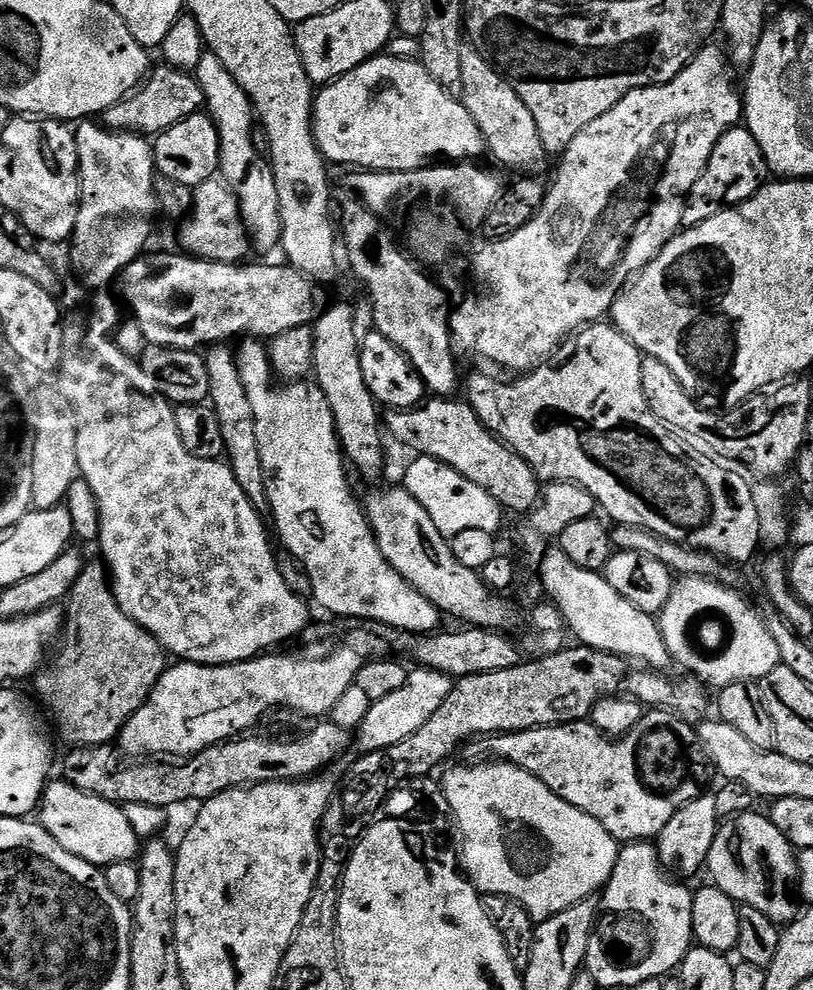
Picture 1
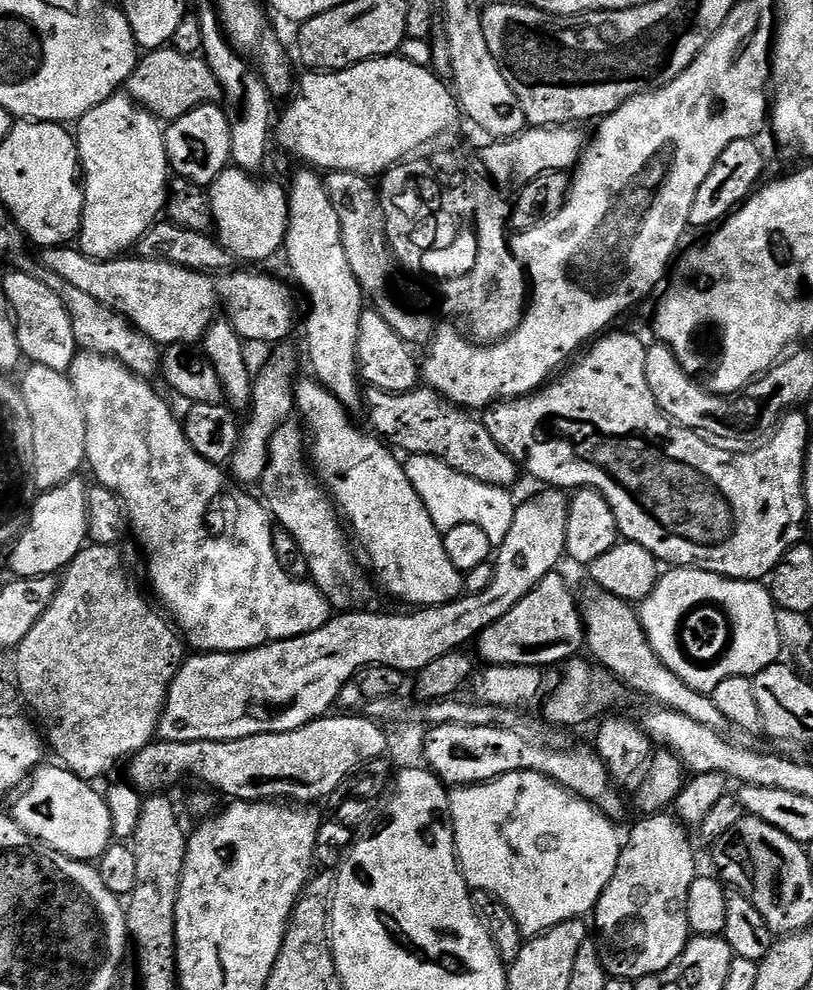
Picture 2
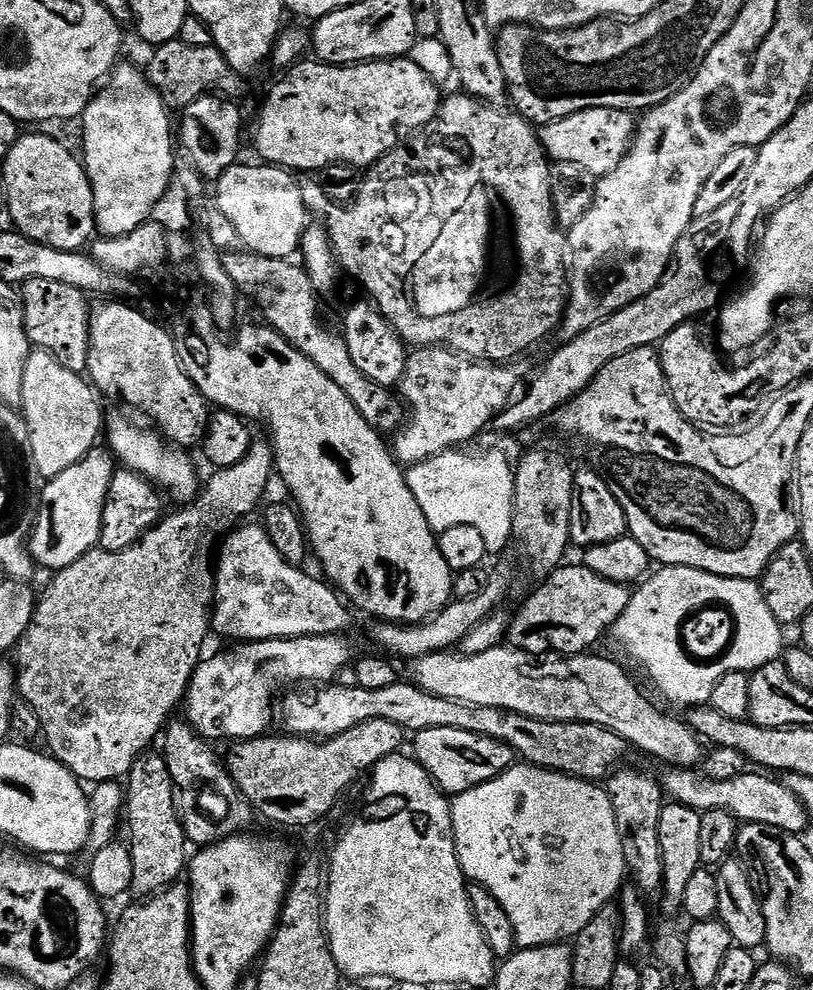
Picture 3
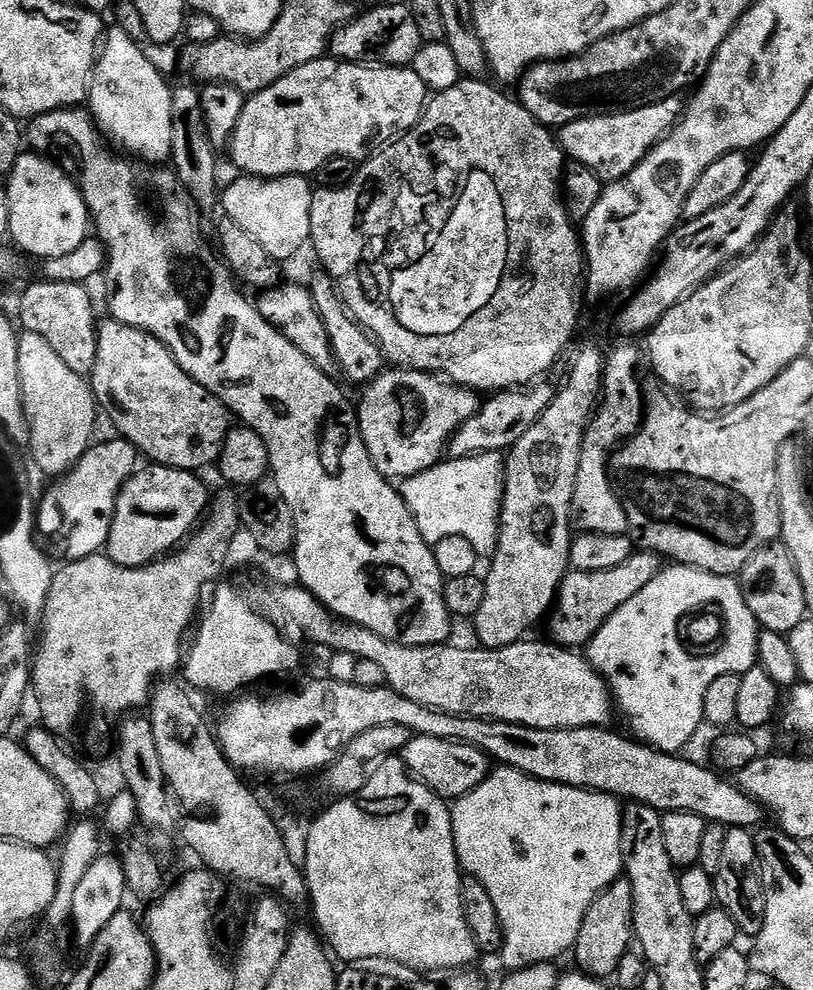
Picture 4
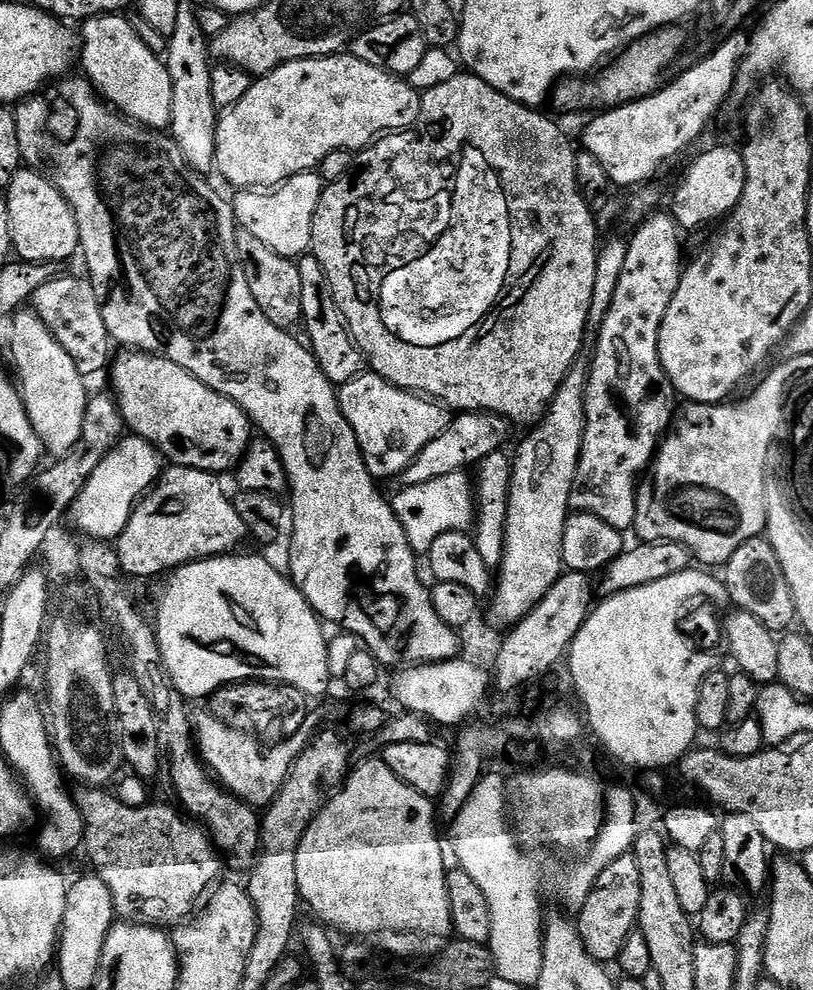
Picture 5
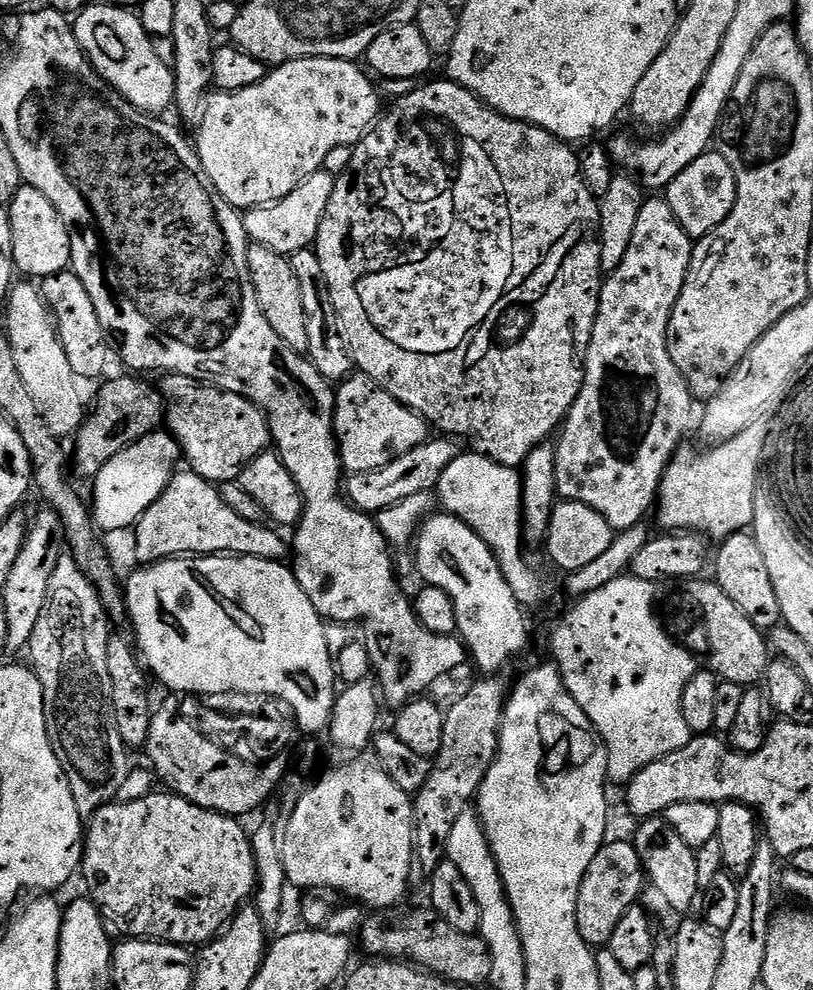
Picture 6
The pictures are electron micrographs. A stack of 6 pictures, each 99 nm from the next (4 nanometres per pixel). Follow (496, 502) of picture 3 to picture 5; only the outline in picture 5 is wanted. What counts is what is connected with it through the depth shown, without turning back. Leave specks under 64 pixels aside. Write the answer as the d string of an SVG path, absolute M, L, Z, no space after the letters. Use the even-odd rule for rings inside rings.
M467 471L446 474L442 478L434 478L434 482L422 482L422 486L401 487L400 493L391 497L390 503L398 522L406 530L406 538L410 542L412 549L416 551L417 557L427 557L429 550L434 546L434 542L442 534L447 532L462 532L471 529L474 524L476 514L476 501L474 499L474 484L468 476Z

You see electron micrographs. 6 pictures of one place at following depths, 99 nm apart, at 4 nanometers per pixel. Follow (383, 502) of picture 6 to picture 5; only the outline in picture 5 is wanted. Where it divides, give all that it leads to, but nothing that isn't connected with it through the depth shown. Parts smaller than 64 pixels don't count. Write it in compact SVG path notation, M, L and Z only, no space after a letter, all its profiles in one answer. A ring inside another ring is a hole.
M460 412L453 415L450 426L446 426L446 430L442 430L434 442L428 443L402 473L403 487L422 486L422 482L434 482L434 478L471 469L471 464L472 467L479 466L487 456L505 447L503 444L508 436L508 428L509 421L490 412Z

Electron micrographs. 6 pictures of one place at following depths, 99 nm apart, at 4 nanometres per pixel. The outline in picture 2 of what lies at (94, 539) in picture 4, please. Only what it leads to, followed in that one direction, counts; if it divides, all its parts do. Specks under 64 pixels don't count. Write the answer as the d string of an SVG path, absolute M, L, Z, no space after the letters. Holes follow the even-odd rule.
M73 478L62 486L40 492L36 496L26 520L26 527L11 545L10 572L13 577L34 578L63 573L71 560L89 543L88 489L87 483L83 484L80 478Z

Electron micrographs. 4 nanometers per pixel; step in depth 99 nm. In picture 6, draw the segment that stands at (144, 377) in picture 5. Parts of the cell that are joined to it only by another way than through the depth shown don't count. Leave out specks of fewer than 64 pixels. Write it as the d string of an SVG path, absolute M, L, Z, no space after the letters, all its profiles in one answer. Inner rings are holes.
M168 374L161 380L159 391L168 403L167 431L180 443L183 459L192 463L191 471L202 479L217 486L239 481L244 467L260 452L269 451L268 417L246 397L201 384L189 376Z

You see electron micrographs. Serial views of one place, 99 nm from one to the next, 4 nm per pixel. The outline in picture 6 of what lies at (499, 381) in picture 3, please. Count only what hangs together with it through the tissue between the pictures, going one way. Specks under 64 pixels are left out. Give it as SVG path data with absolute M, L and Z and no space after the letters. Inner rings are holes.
M353 374L335 389L336 408L332 421L336 443L340 445L340 461L349 473L378 470L402 454L410 454L414 446L423 444L430 436L430 425L413 408L407 408L388 392L370 386L363 374Z

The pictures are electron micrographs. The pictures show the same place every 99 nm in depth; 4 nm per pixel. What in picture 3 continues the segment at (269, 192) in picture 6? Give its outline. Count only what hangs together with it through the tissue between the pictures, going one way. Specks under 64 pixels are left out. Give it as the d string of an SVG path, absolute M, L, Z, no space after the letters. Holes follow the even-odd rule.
M409 58L369 60L347 66L308 63L300 62L287 69L281 75L284 77L269 90L260 108L256 148L260 151L259 159L265 164L297 173L308 172L304 174L319 173L329 164L351 164L357 170L367 170L387 152L426 127L440 109L441 89Z

